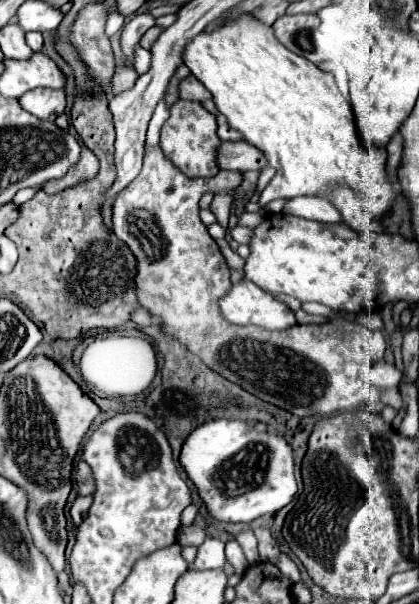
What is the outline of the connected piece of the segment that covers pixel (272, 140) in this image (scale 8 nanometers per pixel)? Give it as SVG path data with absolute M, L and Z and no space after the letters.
M239 18L215 34L201 32L183 52L183 62L191 74L213 94L213 102L219 112L227 116L231 128L243 134L243 140L259 148L267 156L267 164L277 170L273 182L261 192L259 204L279 196L323 196L327 198L335 188L347 186L371 204L371 218L381 220L395 200L393 184L387 174L387 152L385 148L367 148L359 138L355 116L349 100L339 92L333 76L321 72L313 62L287 50L273 34L271 26L255 22L253 18Z

